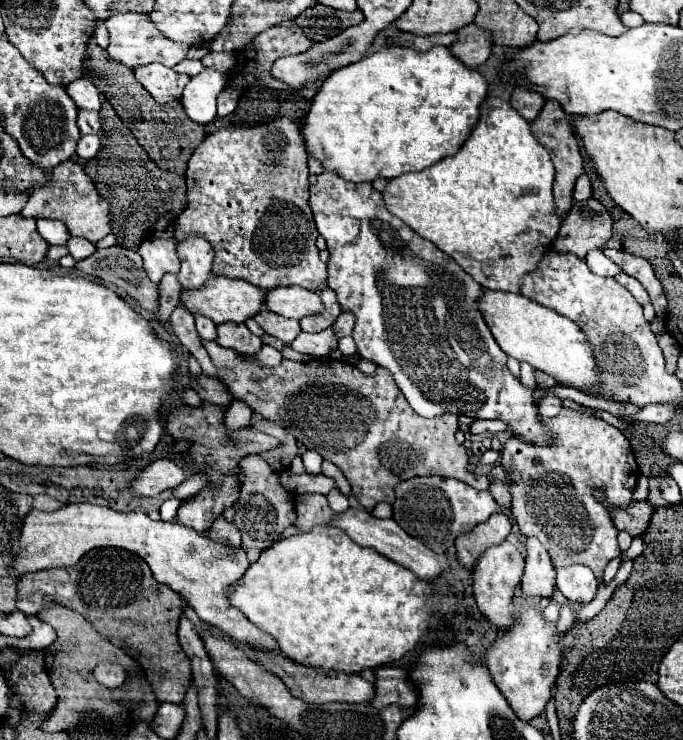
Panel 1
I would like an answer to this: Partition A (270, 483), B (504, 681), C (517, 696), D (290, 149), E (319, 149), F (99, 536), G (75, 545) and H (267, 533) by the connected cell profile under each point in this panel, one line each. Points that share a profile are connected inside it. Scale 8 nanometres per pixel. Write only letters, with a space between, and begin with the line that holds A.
A H
B C
D
E
F G

